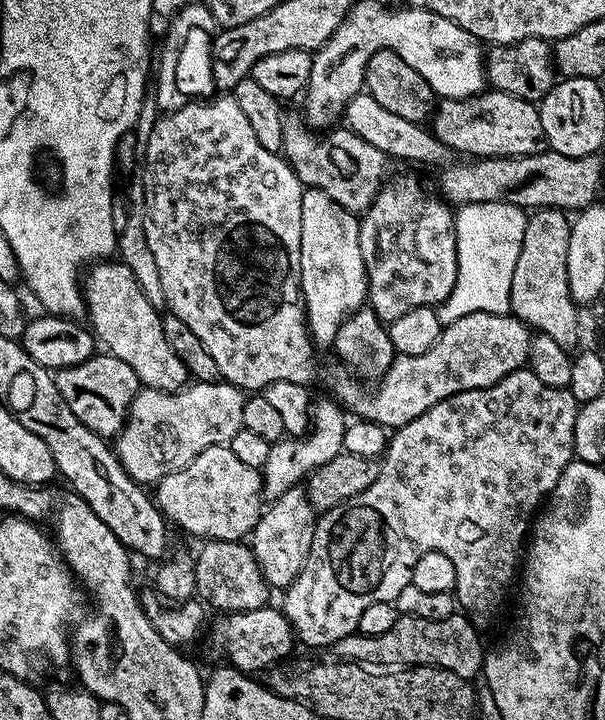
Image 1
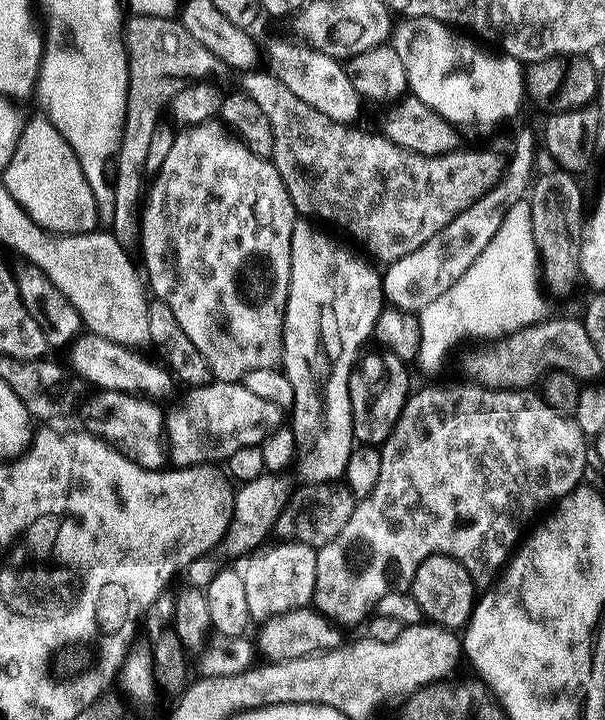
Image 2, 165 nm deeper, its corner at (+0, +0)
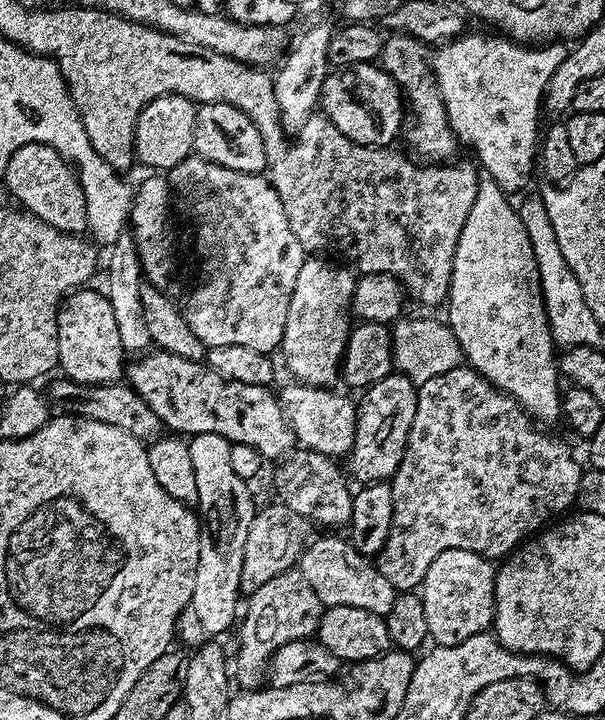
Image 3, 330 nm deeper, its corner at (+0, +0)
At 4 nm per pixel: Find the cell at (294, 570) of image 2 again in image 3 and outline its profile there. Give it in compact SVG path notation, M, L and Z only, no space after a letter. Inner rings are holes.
M296 570L280 572L268 582L262 582L262 586L258 586L247 600L248 609L245 612L243 609L238 624L240 649L236 652L236 666L234 662L234 680L240 683L241 689L255 690L265 683L266 665L273 654L286 642L305 639L306 634L311 633L308 631L317 627L322 605L314 590L310 590L304 577Z

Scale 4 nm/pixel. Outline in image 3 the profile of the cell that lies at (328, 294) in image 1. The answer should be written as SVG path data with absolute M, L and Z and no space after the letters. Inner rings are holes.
M320 256L307 257L302 269L298 272L298 279L295 283L294 294L291 296L290 309L287 310L286 326L283 332L283 342L280 347L281 354L284 354L289 370L295 375L297 381L313 387L327 387L336 376L341 365L344 348L350 331L348 316L344 306L349 305L353 299L356 276L344 269L334 268L330 263L324 261Z

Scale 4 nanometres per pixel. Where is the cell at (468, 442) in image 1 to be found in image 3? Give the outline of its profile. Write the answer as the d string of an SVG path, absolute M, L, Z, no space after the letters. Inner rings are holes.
M470 367L451 368L446 374L438 374L419 385L414 422L400 465L390 481L392 525L374 560L385 585L393 584L396 590L419 589L430 562L434 562L438 554L455 548L470 550L493 562L499 561L525 538L543 529L553 518L567 513L568 507L573 507L582 464L580 468L562 437L551 436L535 426L540 427L518 401Z

